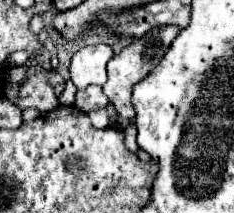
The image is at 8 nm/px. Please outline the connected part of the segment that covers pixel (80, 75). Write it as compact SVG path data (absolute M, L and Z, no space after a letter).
M104 43L78 49L70 63L70 79L78 89L106 83L106 63L112 59L112 47Z

